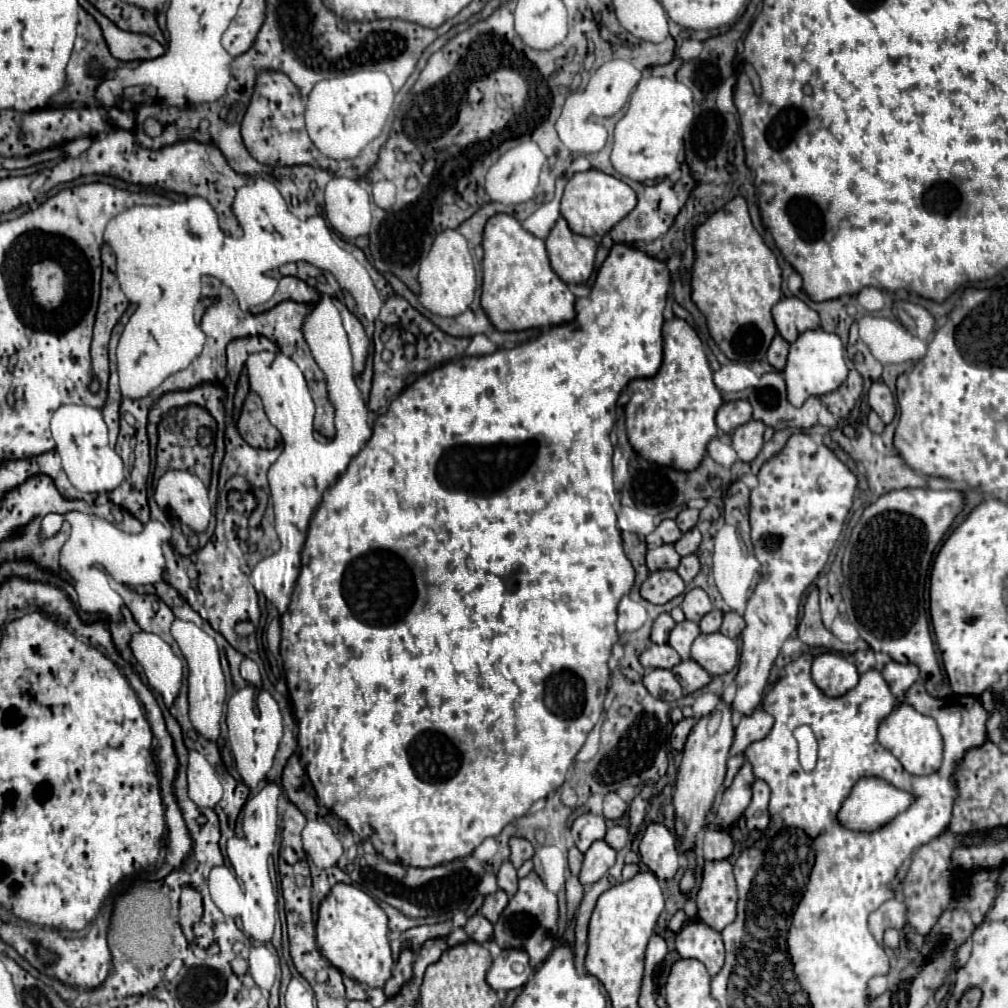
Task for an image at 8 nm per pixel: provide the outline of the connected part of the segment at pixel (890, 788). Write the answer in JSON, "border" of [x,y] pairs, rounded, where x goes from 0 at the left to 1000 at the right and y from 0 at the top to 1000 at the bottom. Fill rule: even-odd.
{"border":[[[858,769],[846,779],[842,791],[836,795],[836,799],[834,799],[832,807],[830,807],[830,816],[840,820],[840,822],[844,822],[844,824],[864,826],[864,824],[870,824],[870,822],[882,818],[892,807],[902,803],[902,799],[906,795],[908,795],[906,787],[890,783],[888,779],[884,779],[878,773],[872,773],[872,771],[866,771],[866,769]]]}

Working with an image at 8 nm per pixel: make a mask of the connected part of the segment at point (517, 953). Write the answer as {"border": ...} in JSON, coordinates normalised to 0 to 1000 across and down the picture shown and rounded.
{"border":[[[499,941],[497,947],[489,953],[483,963],[483,975],[495,983],[507,983],[519,979],[527,969],[529,961],[525,957],[525,949],[519,941]]]}

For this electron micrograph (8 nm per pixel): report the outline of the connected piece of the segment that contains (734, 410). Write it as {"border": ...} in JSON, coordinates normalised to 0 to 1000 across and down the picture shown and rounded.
{"border":[[[723,398],[717,400],[711,408],[711,424],[719,430],[727,430],[733,422],[745,418],[745,402],[743,398]]]}

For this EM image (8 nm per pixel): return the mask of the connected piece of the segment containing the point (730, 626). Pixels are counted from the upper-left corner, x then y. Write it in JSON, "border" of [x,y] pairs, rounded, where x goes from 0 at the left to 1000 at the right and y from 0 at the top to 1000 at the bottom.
{"border":[[[729,606],[719,608],[717,620],[715,620],[715,624],[713,624],[717,630],[721,630],[721,632],[725,632],[725,634],[731,634],[737,624],[739,624],[739,614],[737,614],[733,608],[729,608]]]}

